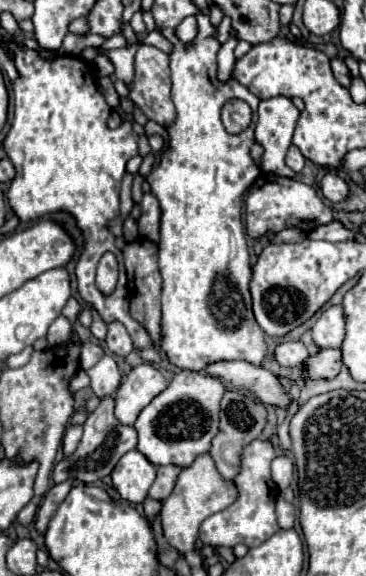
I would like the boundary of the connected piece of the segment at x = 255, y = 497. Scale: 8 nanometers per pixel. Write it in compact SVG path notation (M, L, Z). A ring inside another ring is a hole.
M253 440L249 446L245 446L245 450L241 452L241 470L237 472L237 478L233 478L233 484L237 486L239 496L229 508L203 520L199 528L199 540L203 544L227 546L227 548L233 548L235 544L245 544L247 548L253 548L269 540L279 530L277 516L275 516L275 500L277 500L279 488L271 480L271 462L275 458L277 458L277 452L271 440Z

